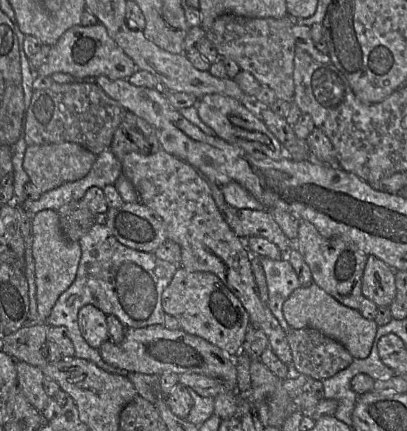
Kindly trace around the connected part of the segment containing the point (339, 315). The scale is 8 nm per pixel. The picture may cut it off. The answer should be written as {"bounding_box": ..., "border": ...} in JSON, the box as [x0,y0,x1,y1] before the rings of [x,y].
{"bounding_box":[282,283,378,359],"border":[[[315,283],[295,289],[282,305],[289,328],[313,328],[341,343],[353,358],[364,359],[370,354],[378,325],[366,319],[358,310],[339,303]]]}

